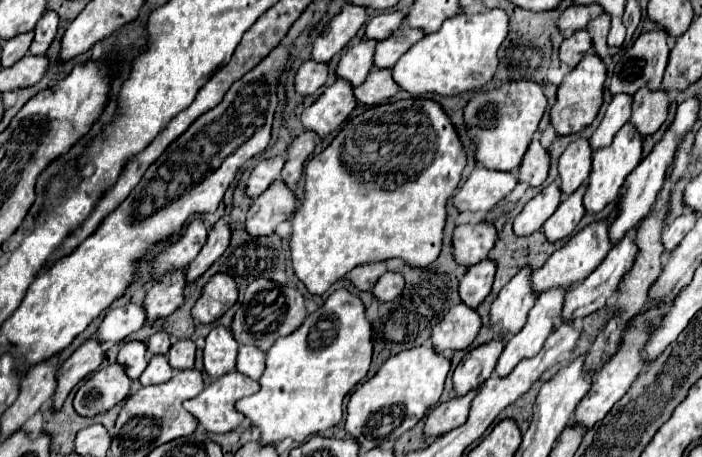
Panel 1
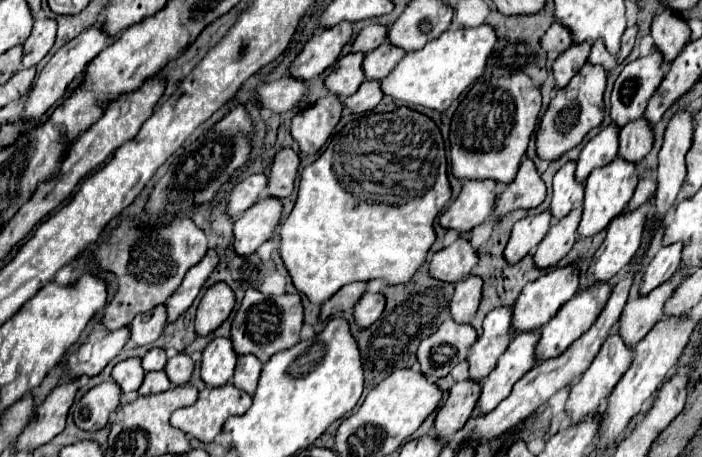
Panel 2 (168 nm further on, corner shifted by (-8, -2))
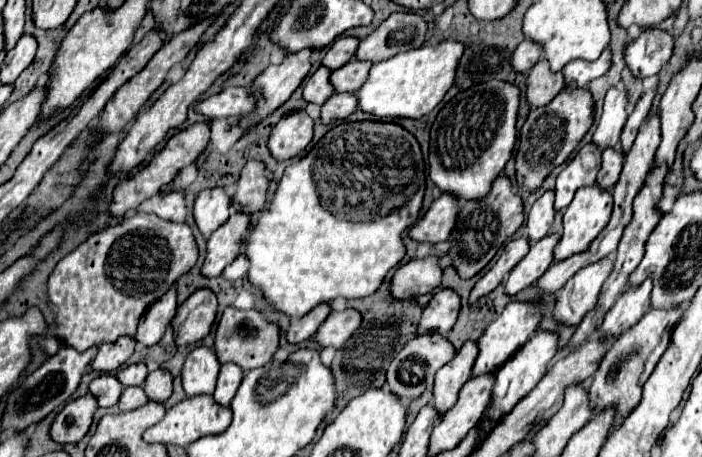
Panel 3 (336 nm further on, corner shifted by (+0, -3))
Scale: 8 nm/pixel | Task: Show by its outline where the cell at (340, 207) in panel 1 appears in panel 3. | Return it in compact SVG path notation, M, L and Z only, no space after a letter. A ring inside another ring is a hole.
M309 153L297 163L291 163L277 187L273 201L265 207L255 231L249 235L245 245L245 255L249 257L249 281L263 291L263 295L275 305L275 309L285 311L291 317L303 317L315 305L323 301L333 301L337 297L357 299L367 297L379 289L385 275L405 257L403 235L419 219L425 189L417 189L415 197L399 209L399 213L389 213L377 221L343 221L333 213L327 213L319 205L319 195L315 193L315 181L311 181L311 165L315 165L315 153Z

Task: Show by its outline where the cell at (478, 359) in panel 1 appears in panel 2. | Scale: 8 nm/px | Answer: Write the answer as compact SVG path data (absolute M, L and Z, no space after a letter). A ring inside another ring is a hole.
M463 380L455 384L449 390L449 398L441 406L435 418L435 436L437 438L449 438L457 430L463 428L463 424L471 416L471 408L475 408L475 400L479 398L479 384L471 384L469 380Z

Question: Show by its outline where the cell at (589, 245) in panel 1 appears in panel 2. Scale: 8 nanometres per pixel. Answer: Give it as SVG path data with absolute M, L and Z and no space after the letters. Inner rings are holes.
M573 266L551 270L541 278L537 278L535 282L527 284L513 304L513 320L511 320L513 336L521 332L533 332L535 328L541 328L543 324L547 324L557 314L557 310L575 296L577 284L579 284L579 270Z

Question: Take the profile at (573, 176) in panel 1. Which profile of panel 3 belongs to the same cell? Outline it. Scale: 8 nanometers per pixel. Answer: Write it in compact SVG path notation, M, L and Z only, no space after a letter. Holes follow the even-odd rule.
M549 189L531 207L531 211L527 215L527 237L531 243L539 241L541 237L545 237L549 233L549 227L553 225L553 219L555 219L553 203L555 203L555 195L553 195L553 189Z

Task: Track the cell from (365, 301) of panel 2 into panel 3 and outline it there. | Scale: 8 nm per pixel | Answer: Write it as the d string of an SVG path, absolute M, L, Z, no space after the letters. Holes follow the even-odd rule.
M351 307L331 313L315 335L319 347L333 345L333 347L341 349L345 345L345 341L351 337L351 333L355 333L355 329L359 329L359 321L361 321L361 317L359 317L357 309L351 309Z

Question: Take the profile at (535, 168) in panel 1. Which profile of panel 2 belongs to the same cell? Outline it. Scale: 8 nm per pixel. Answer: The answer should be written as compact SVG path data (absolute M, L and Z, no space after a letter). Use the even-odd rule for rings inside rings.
M523 158L515 182L509 186L501 186L497 190L497 200L493 208L493 222L501 222L507 212L513 210L531 210L537 208L545 200L545 182L541 180L539 172L535 170L529 158Z

